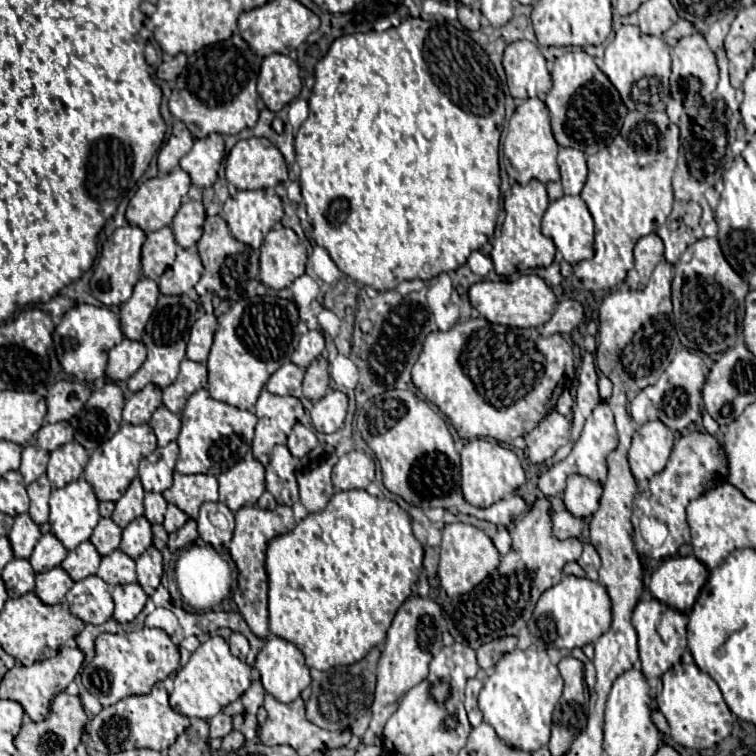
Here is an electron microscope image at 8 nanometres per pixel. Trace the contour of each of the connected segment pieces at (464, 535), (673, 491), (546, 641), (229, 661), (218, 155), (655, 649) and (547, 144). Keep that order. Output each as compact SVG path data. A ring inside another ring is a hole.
M447 524L443 530L443 542L441 542L441 560L439 560L439 580L447 596L461 596L469 590L473 590L485 576L489 576L499 564L499 552L493 548L493 542L489 536L469 524Z
M693 432L681 436L667 460L667 466L649 480L649 488L635 498L633 526L635 526L635 550L655 560L677 554L681 544L691 540L685 508L691 500L705 494L713 486L727 482L727 456L719 442L707 432Z
M563 576L559 584L545 590L529 620L529 634L535 648L573 650L595 642L611 626L611 600L607 590L589 578Z
M213 636L203 642L189 658L189 662L177 670L173 680L173 692L169 694L169 706L187 718L213 718L223 706L235 702L251 684L251 668L229 652L229 644L221 636Z
M209 134L193 144L181 158L181 168L191 176L193 186L209 188L217 180L217 170L225 156L225 144L219 134Z
M649 598L641 600L633 612L633 626L639 636L639 658L643 664L643 674L647 678L661 676L671 666L681 662L681 656L687 648L687 624L688 617L667 604Z
M527 98L517 110L513 112L509 120L509 132L503 142L503 154L507 158L505 170L507 174L517 180L519 184L527 184L531 178L537 178L539 182L557 182L559 180L559 168L557 168L557 142L551 132L549 124L549 110L545 108L545 102L539 98Z

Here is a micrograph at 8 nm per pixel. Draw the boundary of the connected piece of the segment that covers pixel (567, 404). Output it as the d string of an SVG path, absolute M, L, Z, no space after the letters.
M565 388L559 396L555 409L566 417L571 417L574 399L570 394L570 390Z

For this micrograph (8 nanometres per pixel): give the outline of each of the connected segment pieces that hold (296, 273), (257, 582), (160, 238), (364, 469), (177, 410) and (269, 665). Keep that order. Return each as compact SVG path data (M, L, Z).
M283 226L273 228L265 236L265 240L261 244L261 258L259 258L259 278L265 286L269 286L273 290L287 288L295 278L305 274L305 264L307 264L307 250L291 228L283 228Z
M259 506L241 508L235 512L235 532L229 546L229 554L233 562L237 564L237 582L241 590L243 602L239 604L239 610L243 618L247 620L249 628L255 636L265 638L269 634L269 618L267 618L267 572L265 572L265 548L271 538L291 532L295 528L293 510L289 506L277 506L275 510L263 510Z
M165 226L157 232L147 234L147 240L143 242L143 250L141 250L143 276L157 280L173 264L175 252L177 252L177 244L171 228Z
M353 450L333 466L333 486L339 490L367 488L375 478L375 462L369 454Z
M185 358L181 362L181 370L179 370L177 380L163 390L163 404L173 414L181 414L187 398L201 388L207 388L207 366Z
M279 636L267 640L259 650L255 668L261 674L263 688L285 704L299 698L301 690L311 682L301 650Z

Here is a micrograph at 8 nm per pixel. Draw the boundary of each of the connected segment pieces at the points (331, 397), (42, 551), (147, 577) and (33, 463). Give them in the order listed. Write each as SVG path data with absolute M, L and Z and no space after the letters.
M329 390L321 400L313 404L311 420L317 432L331 434L343 428L345 414L347 414L347 396L339 390Z
M47 532L39 538L29 562L35 572L45 572L49 568L59 566L65 560L65 556L67 556L65 546L51 532Z
M151 546L137 558L137 582L143 586L147 594L153 594L161 582L163 574L163 558L161 552Z
M25 446L23 456L21 456L21 468L19 468L25 484L31 484L41 474L45 474L47 462L49 462L49 452L47 450L43 450L39 446Z

